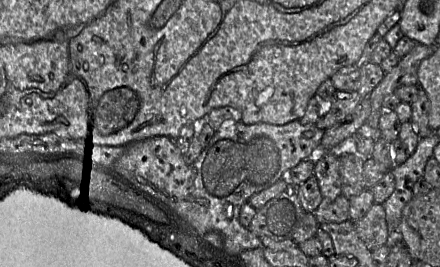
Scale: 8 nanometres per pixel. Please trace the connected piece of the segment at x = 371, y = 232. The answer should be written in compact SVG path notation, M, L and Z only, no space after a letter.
M373 203L363 218L354 222L355 229L366 247L372 251L388 241L388 225L383 203Z

